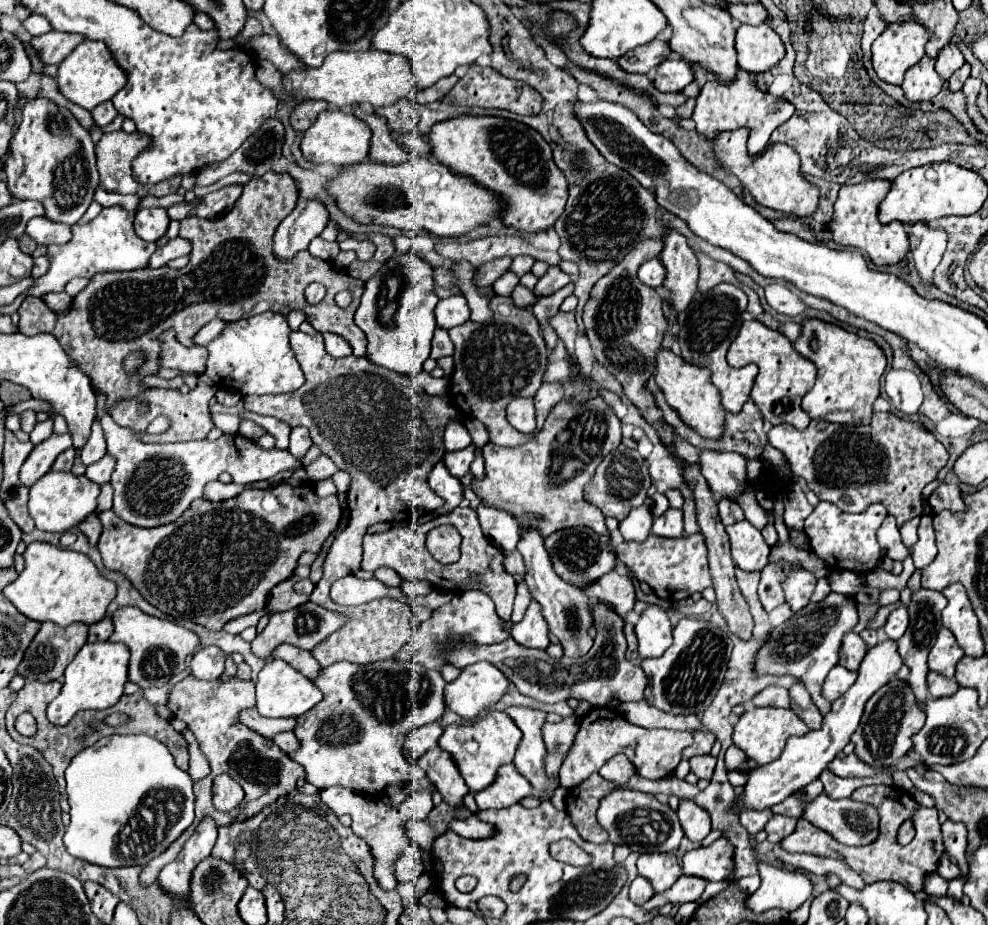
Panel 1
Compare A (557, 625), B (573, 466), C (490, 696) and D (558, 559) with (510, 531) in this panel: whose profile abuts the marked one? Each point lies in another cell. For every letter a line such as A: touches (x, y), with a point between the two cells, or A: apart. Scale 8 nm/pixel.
A: touches (518, 536)
B: touches (501, 510)
C: apart
D: apart

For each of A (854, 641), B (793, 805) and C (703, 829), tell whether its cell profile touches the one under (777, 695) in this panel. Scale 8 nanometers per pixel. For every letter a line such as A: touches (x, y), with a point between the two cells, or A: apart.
A: apart
B: apart
C: apart

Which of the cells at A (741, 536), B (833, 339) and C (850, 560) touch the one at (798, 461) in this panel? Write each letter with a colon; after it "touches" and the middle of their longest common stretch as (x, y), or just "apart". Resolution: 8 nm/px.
A: apart
B: touches (844, 423)
C: touches (856, 512)

